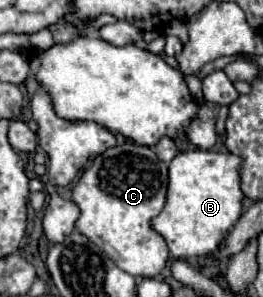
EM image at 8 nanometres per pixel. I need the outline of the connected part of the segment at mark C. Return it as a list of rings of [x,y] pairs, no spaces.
[[[125,141],[123,145],[111,147],[99,157],[93,159],[91,167],[79,177],[71,191],[71,201],[79,207],[81,215],[75,221],[75,227],[79,233],[83,233],[91,243],[95,243],[103,253],[123,271],[127,271],[133,277],[155,277],[161,273],[169,259],[169,249],[165,239],[151,229],[151,219],[159,215],[159,211],[165,205],[165,193],[167,193],[167,163],[159,161],[157,155],[151,151],[151,147],[137,145],[131,141]]]

